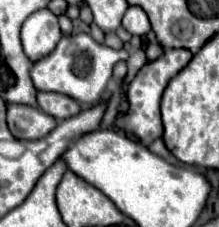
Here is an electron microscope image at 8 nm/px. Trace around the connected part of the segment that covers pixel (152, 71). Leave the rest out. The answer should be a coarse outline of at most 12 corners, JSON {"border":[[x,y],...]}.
{"border":[[164,49],[128,85],[114,125],[142,145],[162,137],[160,99],[188,65],[188,49]]}

